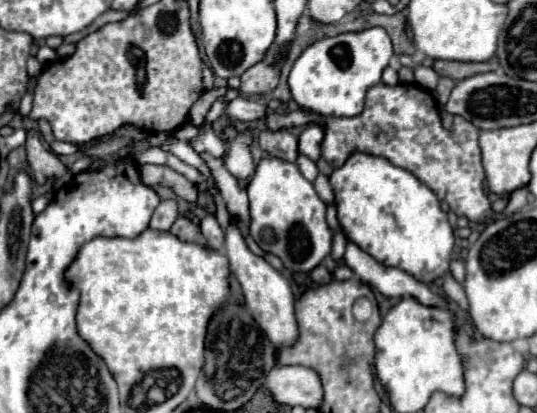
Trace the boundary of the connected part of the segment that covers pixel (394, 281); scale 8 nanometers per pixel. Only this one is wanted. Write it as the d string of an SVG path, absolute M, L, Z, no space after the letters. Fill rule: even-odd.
M334 202L326 206L326 220L328 220L328 226L330 226L334 232L338 232L338 234L342 234L342 236L346 238L344 262L354 270L354 274L356 274L362 282L370 284L372 288L376 288L378 292L382 292L384 296L390 296L390 298L392 298L392 296L406 296L406 294L410 294L410 296L414 296L418 302L422 302L422 304L426 304L426 306L446 306L446 300L444 300L442 296L434 294L426 284L414 280L410 274L406 274L406 272L402 272L402 270L398 270L398 268L390 268L390 266L384 266L384 264L376 262L368 252L360 250L360 246L356 246L356 242L352 242L352 240L348 238L348 234L344 234L344 228L338 224L338 218L336 218L336 204L334 204Z

